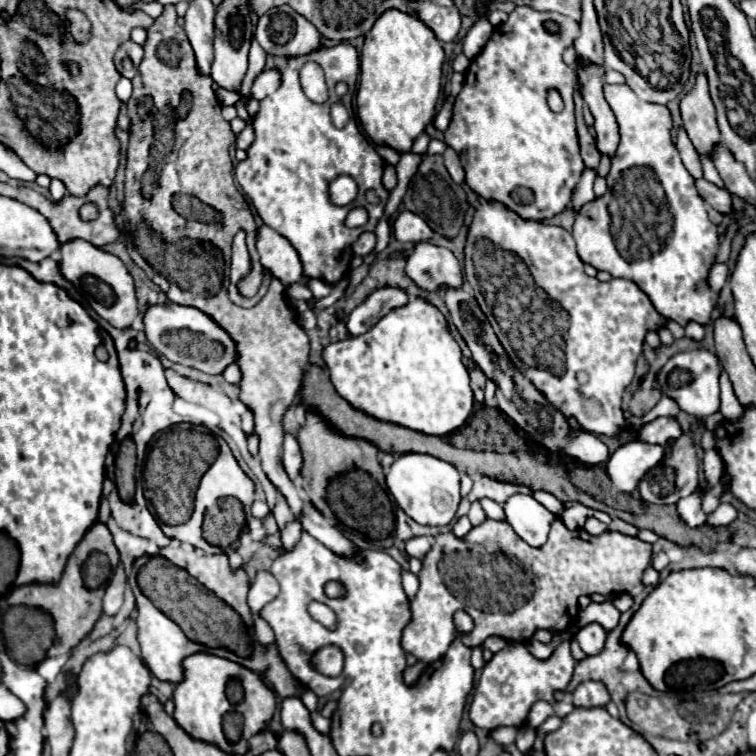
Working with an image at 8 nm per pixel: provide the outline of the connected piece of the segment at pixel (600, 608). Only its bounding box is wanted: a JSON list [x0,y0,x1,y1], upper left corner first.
[577,599,619,631]

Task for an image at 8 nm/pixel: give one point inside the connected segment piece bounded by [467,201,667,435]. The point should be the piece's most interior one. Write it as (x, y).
(608, 322)

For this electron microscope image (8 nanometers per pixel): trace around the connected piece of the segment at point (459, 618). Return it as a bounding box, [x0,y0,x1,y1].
[455,611,473,633]

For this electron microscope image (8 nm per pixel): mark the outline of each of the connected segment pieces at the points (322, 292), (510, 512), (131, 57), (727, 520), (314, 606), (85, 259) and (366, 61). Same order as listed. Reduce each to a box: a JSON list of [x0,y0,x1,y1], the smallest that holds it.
[[309,279,331,299],[505,495,557,547],[115,41,143,75],[707,503,737,525],[308,601,337,629],[59,239,139,329],[355,9,445,153]]

